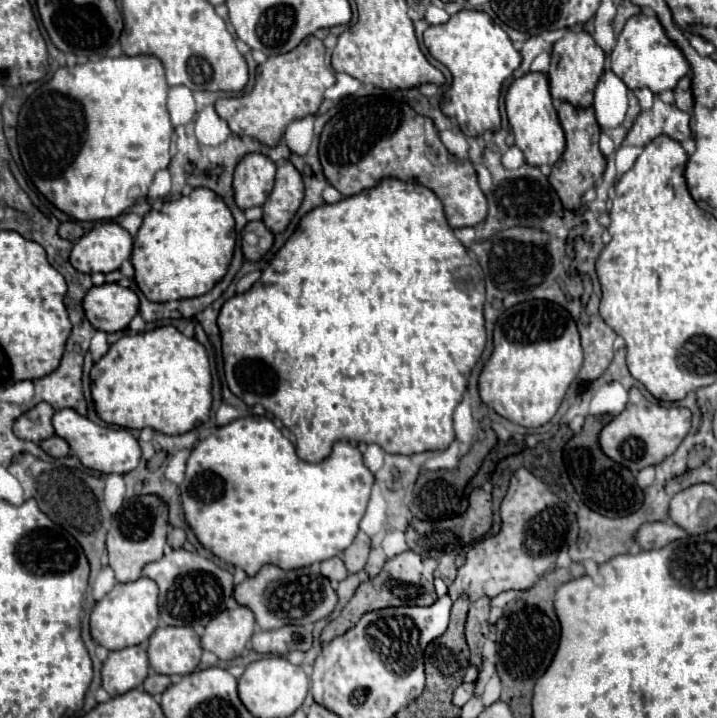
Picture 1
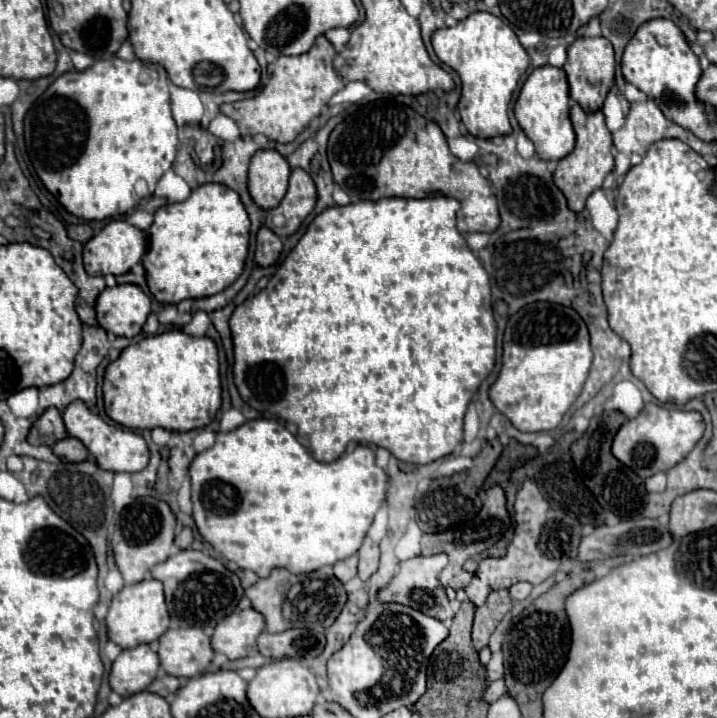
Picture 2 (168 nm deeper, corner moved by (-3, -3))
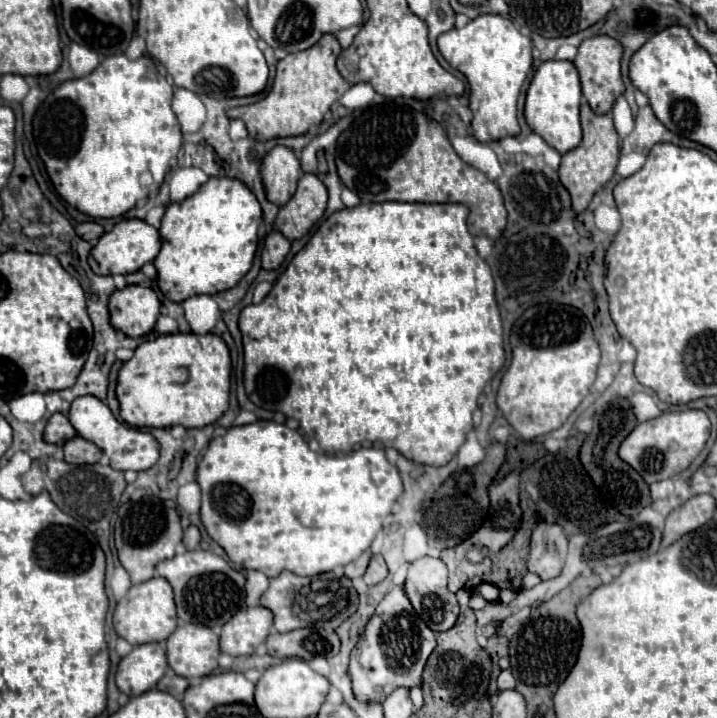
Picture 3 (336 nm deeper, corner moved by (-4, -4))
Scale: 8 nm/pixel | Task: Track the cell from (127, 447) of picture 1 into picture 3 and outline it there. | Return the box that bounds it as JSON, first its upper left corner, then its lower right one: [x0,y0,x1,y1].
[69,396,159,470]

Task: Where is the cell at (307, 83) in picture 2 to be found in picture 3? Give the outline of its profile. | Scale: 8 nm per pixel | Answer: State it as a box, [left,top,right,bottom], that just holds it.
[227,34,351,142]

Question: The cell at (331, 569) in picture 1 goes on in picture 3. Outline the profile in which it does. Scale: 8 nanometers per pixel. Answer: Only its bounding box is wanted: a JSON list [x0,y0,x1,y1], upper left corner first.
[345,550,371,578]

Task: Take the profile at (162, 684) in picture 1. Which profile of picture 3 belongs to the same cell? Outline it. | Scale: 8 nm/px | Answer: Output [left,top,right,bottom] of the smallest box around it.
[157,670,189,700]

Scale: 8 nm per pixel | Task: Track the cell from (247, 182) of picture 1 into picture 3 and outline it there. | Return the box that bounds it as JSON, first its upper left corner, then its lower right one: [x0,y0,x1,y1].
[261,146,301,206]

